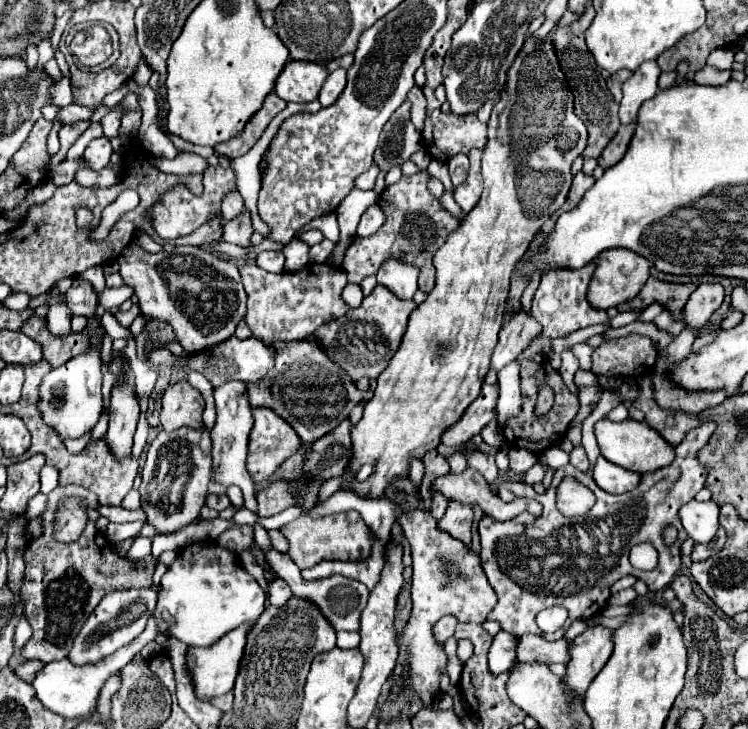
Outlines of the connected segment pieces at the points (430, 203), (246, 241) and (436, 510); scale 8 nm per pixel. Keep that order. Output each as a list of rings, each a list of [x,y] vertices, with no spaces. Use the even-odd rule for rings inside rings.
[[[420,172],[414,176],[402,176],[396,184],[388,186],[380,194],[378,206],[384,210],[386,222],[376,234],[368,238],[352,240],[352,246],[348,248],[346,258],[342,262],[342,270],[348,274],[348,282],[360,284],[366,276],[374,276],[378,268],[384,264],[384,260],[398,258],[398,260],[406,260],[406,264],[414,264],[420,270],[418,288],[422,292],[430,292],[434,288],[436,268],[432,264],[432,258],[436,250],[448,240],[450,232],[458,228],[458,222],[428,192],[426,182],[428,182],[426,172]]]
[[[244,206],[242,214],[238,214],[236,218],[228,220],[224,224],[224,242],[232,242],[232,244],[240,244],[240,246],[250,246],[250,234],[252,234],[252,216],[250,210]]]
[[[430,488],[430,494],[432,494],[432,506],[430,506],[430,514],[432,514],[436,520],[440,520],[440,518],[444,516],[444,512],[446,512],[448,502],[446,502],[446,498],[444,498],[444,496],[440,496],[440,492],[434,492],[432,488]]]

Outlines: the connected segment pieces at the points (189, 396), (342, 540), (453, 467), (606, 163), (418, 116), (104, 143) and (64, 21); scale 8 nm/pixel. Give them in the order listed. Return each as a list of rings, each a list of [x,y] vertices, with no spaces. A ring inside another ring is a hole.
[[[186,380],[168,386],[162,394],[160,422],[166,432],[172,432],[180,426],[202,428],[204,398],[200,390],[190,386]]]
[[[356,510],[348,514],[332,514],[320,520],[312,520],[308,514],[302,514],[294,522],[280,528],[280,532],[290,542],[288,556],[300,570],[310,568],[322,560],[340,560],[340,562],[358,562],[366,560],[372,552],[372,536],[368,534],[368,526],[360,518]]]
[[[459,452],[446,457],[446,459],[450,465],[450,471],[454,474],[459,474],[468,467],[465,456]]]
[[[630,124],[630,126],[620,126],[618,134],[614,136],[614,140],[604,148],[602,156],[598,158],[598,166],[602,166],[604,170],[614,166],[618,160],[622,160],[622,156],[626,154],[626,148],[628,148],[628,142],[634,134],[634,128],[636,124]]]
[[[414,86],[410,92],[408,92],[408,100],[412,102],[412,108],[410,108],[410,120],[412,124],[418,128],[418,132],[424,130],[424,120],[426,120],[426,98],[422,94],[422,90],[418,86]]]
[[[104,136],[98,138],[98,140],[92,140],[92,142],[84,150],[84,158],[90,164],[90,168],[100,170],[100,168],[104,168],[108,164],[108,160],[112,156],[112,146],[110,146],[110,140],[104,138]],[[92,142],[94,142],[94,146],[92,146]],[[96,142],[98,142],[98,146],[96,146]]]
[[[74,10],[65,12],[61,17],[56,19],[54,30],[51,36],[51,46],[54,51],[58,49],[59,42],[63,32],[65,31],[70,17],[73,15]]]

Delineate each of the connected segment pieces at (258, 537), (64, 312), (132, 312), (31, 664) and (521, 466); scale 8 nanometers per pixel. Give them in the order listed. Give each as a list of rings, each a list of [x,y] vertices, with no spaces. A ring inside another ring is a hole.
[[[259,524],[254,526],[254,542],[261,550],[269,550],[273,547],[268,531]]]
[[[50,292],[50,298],[48,298],[50,310],[46,314],[46,322],[48,322],[50,332],[56,336],[64,336],[66,332],[70,332],[70,318],[72,318],[70,308],[66,304],[60,304],[60,300],[62,300],[60,294]]]
[[[132,304],[130,310],[120,310],[120,312],[116,314],[116,320],[118,320],[124,328],[128,328],[128,326],[132,324],[132,320],[134,320],[138,314],[140,314],[140,308],[138,308],[136,304]]]
[[[28,660],[26,664],[16,666],[16,668],[14,668],[14,672],[16,672],[16,676],[24,678],[26,682],[32,682],[32,680],[34,680],[34,676],[36,676],[36,672],[40,672],[44,666],[46,666],[46,664],[44,664],[44,662],[40,662],[40,660]]]
[[[510,448],[508,456],[510,456],[510,470],[514,474],[518,474],[518,476],[522,476],[524,472],[528,472],[538,462],[536,454],[526,452],[526,448]]]

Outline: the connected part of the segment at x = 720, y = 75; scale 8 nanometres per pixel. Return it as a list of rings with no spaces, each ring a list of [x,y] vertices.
[[[704,66],[704,68],[694,76],[694,82],[696,82],[696,84],[722,86],[722,84],[726,84],[730,78],[732,78],[732,72],[730,72],[730,70],[716,70],[716,68]]]

